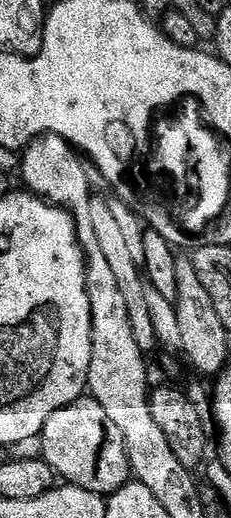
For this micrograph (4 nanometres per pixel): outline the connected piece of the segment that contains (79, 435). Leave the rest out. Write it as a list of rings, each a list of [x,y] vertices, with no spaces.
[[[85,395],[79,401],[62,407],[62,411],[54,411],[50,419],[46,419],[44,432],[38,438],[38,446],[42,452],[43,461],[56,473],[57,478],[63,479],[69,485],[77,485],[86,491],[94,491],[101,495],[117,493],[127,485],[132,477],[132,468],[128,466],[126,443],[122,439],[122,431],[110,423],[110,415],[102,411],[102,407],[90,395]]]

